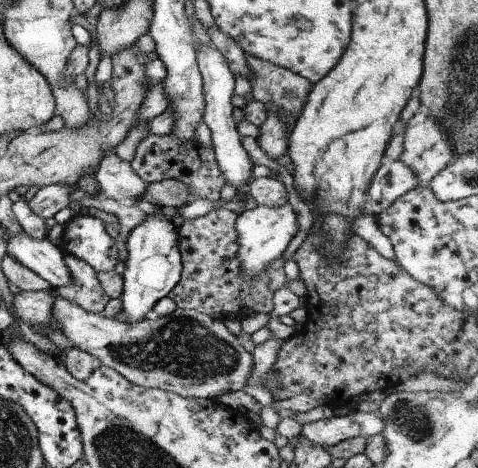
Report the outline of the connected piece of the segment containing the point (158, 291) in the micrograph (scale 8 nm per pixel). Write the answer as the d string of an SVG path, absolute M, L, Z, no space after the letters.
M158 208L146 215L137 227L134 227L126 240L127 259L123 273L122 312L128 321L140 321L146 313L178 284L183 264L179 249L178 227L164 208Z

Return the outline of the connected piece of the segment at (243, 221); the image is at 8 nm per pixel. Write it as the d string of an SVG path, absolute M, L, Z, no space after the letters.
M288 202L279 207L257 205L254 209L244 211L239 215L235 222L239 242L237 255L245 275L249 279L257 279L263 270L272 261L275 261L275 258L284 254L290 240L298 232L298 220L296 218L298 218L298 214Z

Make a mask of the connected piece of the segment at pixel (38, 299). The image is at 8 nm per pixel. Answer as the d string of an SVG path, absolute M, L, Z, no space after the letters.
M21 291L13 303L18 317L36 332L42 332L50 322L54 301L52 291Z

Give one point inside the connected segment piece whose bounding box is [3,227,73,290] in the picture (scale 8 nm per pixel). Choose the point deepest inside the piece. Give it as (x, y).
(46, 259)

